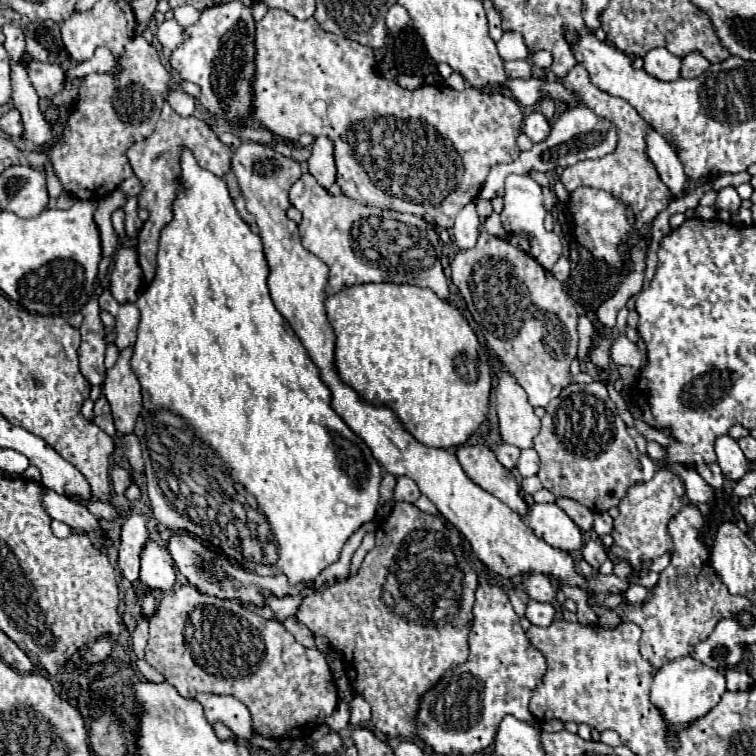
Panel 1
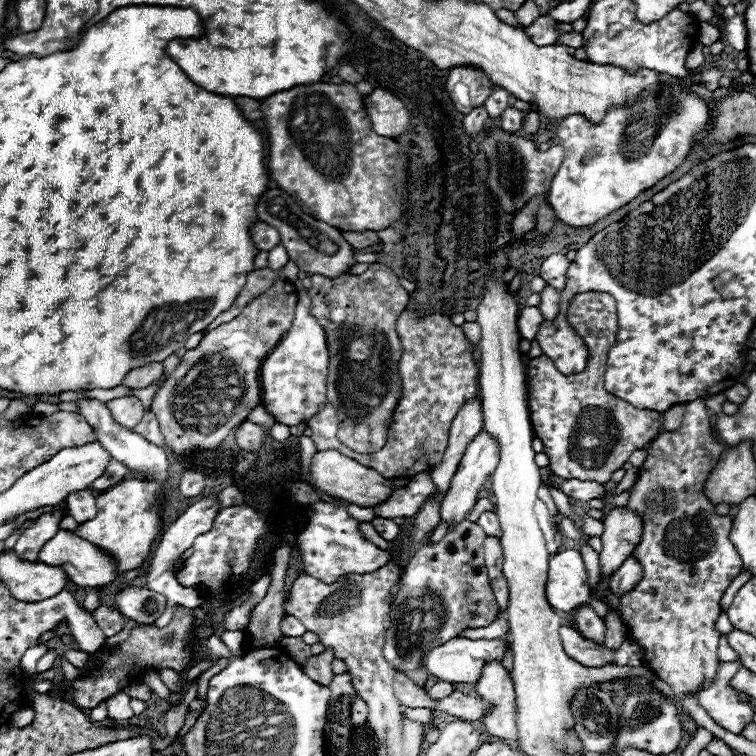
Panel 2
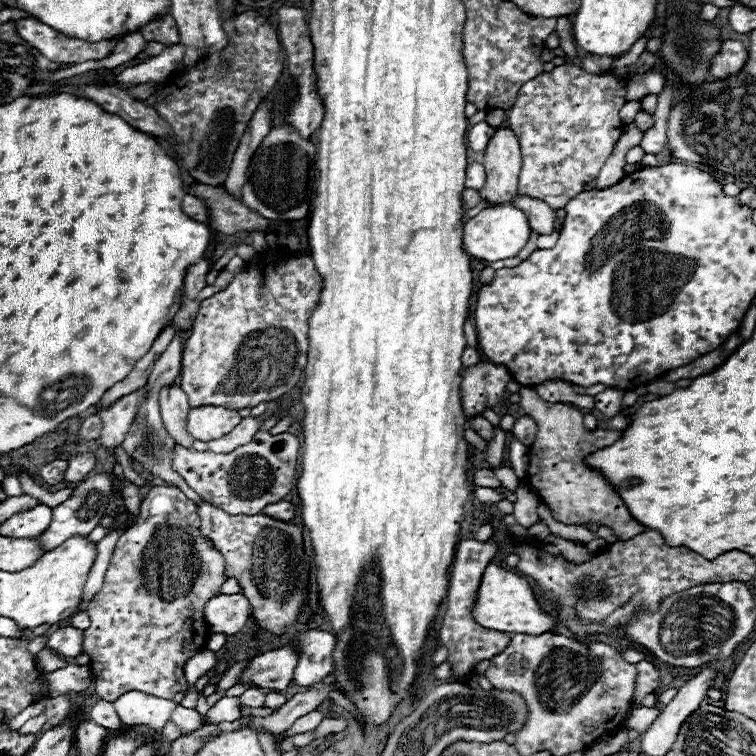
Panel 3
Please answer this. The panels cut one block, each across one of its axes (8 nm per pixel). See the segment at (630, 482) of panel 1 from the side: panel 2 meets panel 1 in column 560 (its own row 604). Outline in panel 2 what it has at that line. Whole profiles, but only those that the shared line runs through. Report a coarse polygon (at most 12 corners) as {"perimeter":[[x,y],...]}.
{"perimeter":[[464,520],[416,550],[384,658],[416,686],[430,648],[498,604],[486,534]]}

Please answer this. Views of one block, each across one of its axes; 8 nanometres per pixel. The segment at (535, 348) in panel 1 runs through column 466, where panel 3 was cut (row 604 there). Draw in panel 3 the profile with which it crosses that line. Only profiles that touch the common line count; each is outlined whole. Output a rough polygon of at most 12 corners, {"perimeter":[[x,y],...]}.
{"perimeter":[[198,504],[250,616],[272,636],[300,620],[312,562],[302,528]]}

